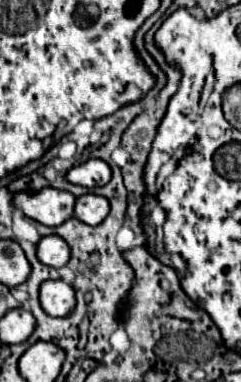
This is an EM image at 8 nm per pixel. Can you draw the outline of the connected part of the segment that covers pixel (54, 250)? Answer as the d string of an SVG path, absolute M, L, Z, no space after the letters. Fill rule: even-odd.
M55 234L41 236L39 242L35 244L35 250L37 250L39 262L43 262L47 266L53 266L53 268L61 268L69 260L67 244L59 236L55 236Z

